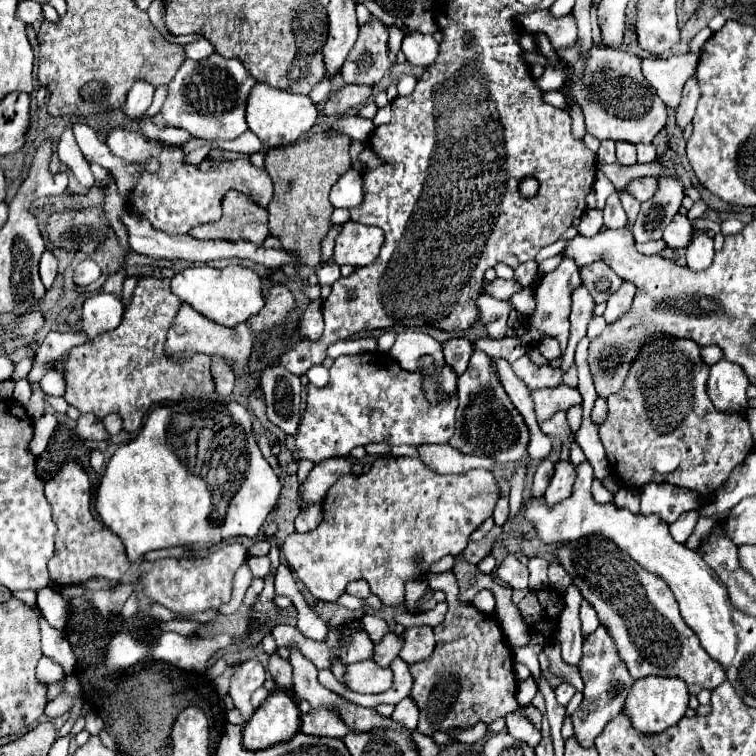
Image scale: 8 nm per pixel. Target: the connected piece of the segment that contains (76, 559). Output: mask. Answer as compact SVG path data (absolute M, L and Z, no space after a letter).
M69 460L45 482L45 498L53 506L53 522L57 524L55 554L49 560L49 576L53 584L83 584L93 576L119 580L129 570L129 560L121 538L91 514L91 484L81 464Z

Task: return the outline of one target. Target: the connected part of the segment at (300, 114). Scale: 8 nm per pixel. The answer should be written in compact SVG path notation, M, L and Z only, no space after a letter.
M257 84L249 98L247 98L247 126L249 130L269 148L281 148L281 146L289 146L293 142L297 142L299 138L303 138L317 122L319 118L319 110L317 106L311 102L309 96L301 96L301 94L291 94L267 84Z

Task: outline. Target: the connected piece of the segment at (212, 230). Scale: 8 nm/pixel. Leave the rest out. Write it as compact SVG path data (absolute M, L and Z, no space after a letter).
M229 190L223 196L223 216L217 222L189 232L199 240L249 240L257 246L269 236L267 210L253 204L245 194Z

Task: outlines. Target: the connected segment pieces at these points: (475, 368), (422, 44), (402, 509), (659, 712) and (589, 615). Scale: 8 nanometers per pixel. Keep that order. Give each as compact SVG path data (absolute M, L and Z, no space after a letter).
M473 352L469 368L457 380L459 390L459 408L455 418L455 436L451 438L451 446L455 450L463 450L463 454L481 454L495 458L495 462L519 462L527 452L529 432L527 426L507 398L503 386L499 386L499 378L495 378L495 370L491 370L491 356L485 352Z
M413 32L413 34L405 34L401 50L411 64L429 66L437 58L439 44L435 42L435 38L431 34Z
M381 456L373 462L371 470L367 474L349 474L349 476L343 476L325 496L323 500L323 522L319 524L319 528L307 532L307 534L291 534L285 538L283 542L283 556L285 556L285 562L287 566L297 574L297 578L305 584L305 588L317 598L317 600L323 600L323 602L335 602L343 592L345 592L345 586L353 580L367 580L369 586L371 586L371 594L379 596L383 604L387 606L399 606L403 604L405 600L405 582L409 578L415 578L415 576L421 576L423 570L431 564L431 562L437 562L441 560L443 556L451 554L451 556L457 556L461 554L467 544L469 544L469 536L473 534L475 528L479 528L483 524L483 520L487 520L491 514L493 514L493 508L495 508L495 502L499 498L499 486L497 486L497 480L495 476L489 472L489 470L471 470L471 474L431 474L431 470L427 470L419 458L393 458L393 456Z
M647 676L637 680L625 700L625 714L631 716L633 726L645 734L661 734L669 726L675 726L689 706L689 690L681 678L665 678L665 676Z
M583 600L583 602L581 602L579 616L581 616L581 634L587 638L595 628L599 628L597 614L595 614L595 610L593 610L593 608Z

